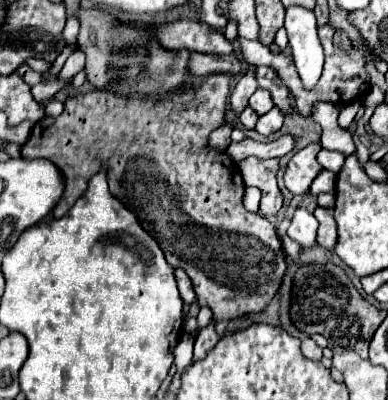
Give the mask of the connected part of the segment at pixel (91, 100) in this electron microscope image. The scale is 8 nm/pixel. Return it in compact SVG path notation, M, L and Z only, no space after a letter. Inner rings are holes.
M213 74L201 84L183 90L175 96L115 96L105 90L93 90L87 94L73 94L65 102L65 110L57 118L41 118L29 140L21 146L21 156L27 160L45 158L55 160L65 180L65 190L53 208L55 218L63 218L75 200L85 192L87 180L99 170L99 164L109 166L111 194L119 198L141 222L141 226L157 240L169 266L181 268L189 274L197 302L209 306L213 320L233 320L249 312L261 312L277 294L287 262L277 242L275 226L261 214L247 212L243 208L245 184L239 174L239 166L227 156L209 148L209 134L225 122L229 98L229 76Z

